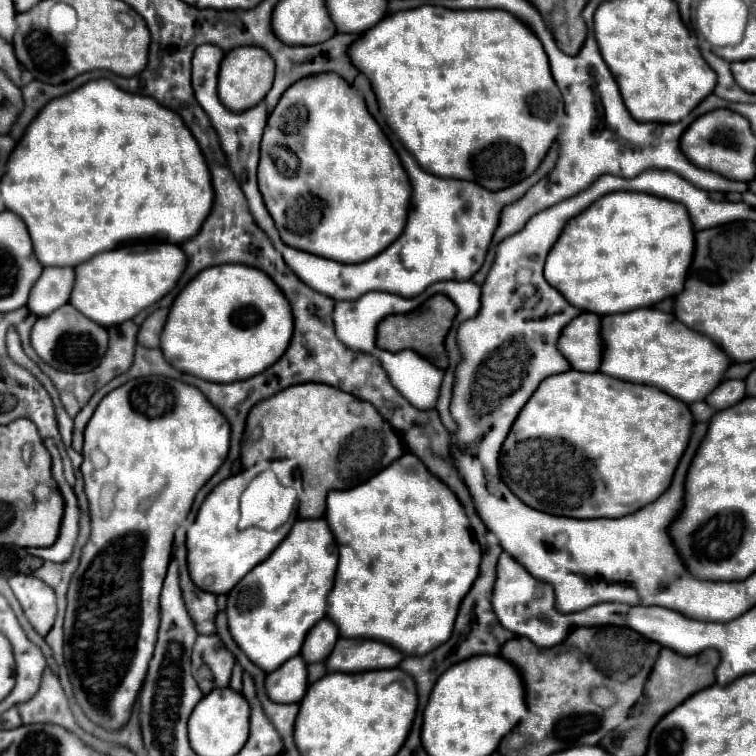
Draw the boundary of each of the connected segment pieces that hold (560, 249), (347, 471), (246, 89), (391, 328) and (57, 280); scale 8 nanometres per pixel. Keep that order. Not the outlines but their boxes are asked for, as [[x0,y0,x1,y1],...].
[[544,191,694,315],[242,383,404,519],[218,45,276,111],[378,295,458,361],[28,267,74,317]]

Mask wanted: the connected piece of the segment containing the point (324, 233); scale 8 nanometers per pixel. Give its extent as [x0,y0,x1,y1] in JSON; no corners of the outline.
[260,73,412,263]

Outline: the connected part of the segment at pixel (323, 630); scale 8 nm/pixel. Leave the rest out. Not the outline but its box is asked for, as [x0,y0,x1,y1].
[300,617,340,663]

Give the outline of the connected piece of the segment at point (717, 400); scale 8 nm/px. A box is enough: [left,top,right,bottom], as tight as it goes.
[706,379,746,411]

